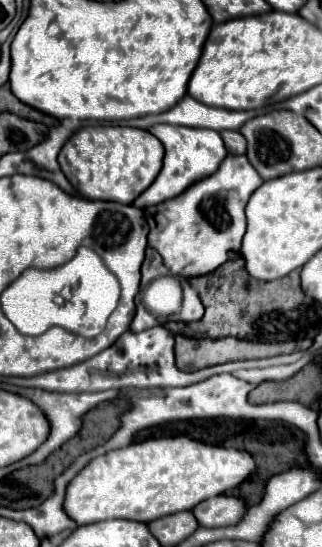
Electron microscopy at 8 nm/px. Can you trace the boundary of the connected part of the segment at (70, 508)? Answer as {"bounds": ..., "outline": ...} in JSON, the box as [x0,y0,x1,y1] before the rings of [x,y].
{"bounds":[64,436,254,525],"outline":[[[188,436],[150,438],[92,459],[68,483],[64,511],[78,525],[106,519],[154,521],[178,511],[190,511],[204,499],[240,485],[254,469],[246,451],[200,443]]]}

